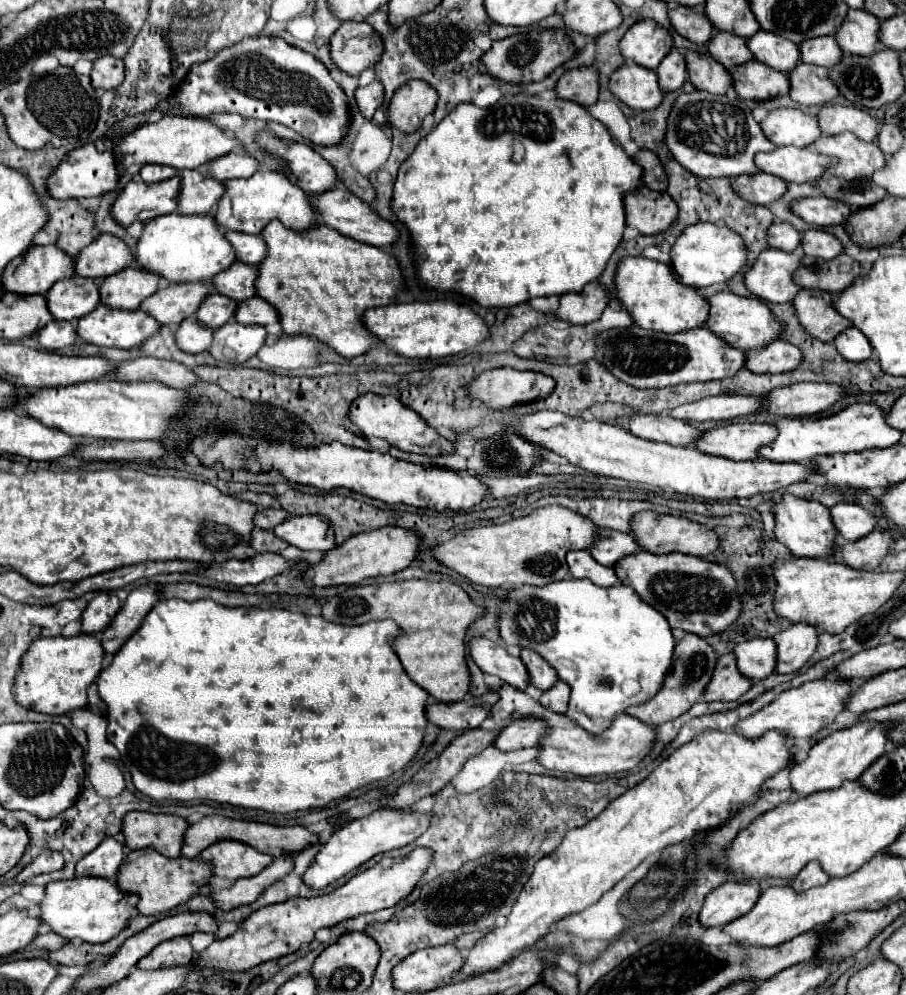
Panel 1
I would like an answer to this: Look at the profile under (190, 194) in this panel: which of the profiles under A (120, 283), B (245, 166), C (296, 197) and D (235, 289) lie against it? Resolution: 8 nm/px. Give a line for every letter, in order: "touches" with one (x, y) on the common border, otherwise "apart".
A: apart
B: touches (210, 176)
C: touches (218, 198)
D: apart

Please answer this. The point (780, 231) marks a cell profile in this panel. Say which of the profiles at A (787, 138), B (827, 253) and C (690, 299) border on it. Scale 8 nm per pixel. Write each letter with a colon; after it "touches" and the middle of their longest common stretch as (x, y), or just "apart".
A: apart
B: touches (800, 241)
C: apart

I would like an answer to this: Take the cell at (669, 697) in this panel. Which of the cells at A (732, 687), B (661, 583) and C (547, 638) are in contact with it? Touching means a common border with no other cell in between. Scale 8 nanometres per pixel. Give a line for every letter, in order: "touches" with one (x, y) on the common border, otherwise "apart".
A: touches (711, 677)
B: touches (696, 634)
C: touches (662, 684)

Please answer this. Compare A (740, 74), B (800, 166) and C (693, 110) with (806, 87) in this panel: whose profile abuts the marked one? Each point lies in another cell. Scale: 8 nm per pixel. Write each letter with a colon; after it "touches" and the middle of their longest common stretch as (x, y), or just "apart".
A: touches (789, 83)
B: apart
C: apart

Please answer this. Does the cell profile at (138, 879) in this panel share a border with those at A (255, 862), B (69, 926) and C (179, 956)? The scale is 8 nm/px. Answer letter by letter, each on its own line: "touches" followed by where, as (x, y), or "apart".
A: touches (209, 862)
B: touches (129, 892)
C: apart

